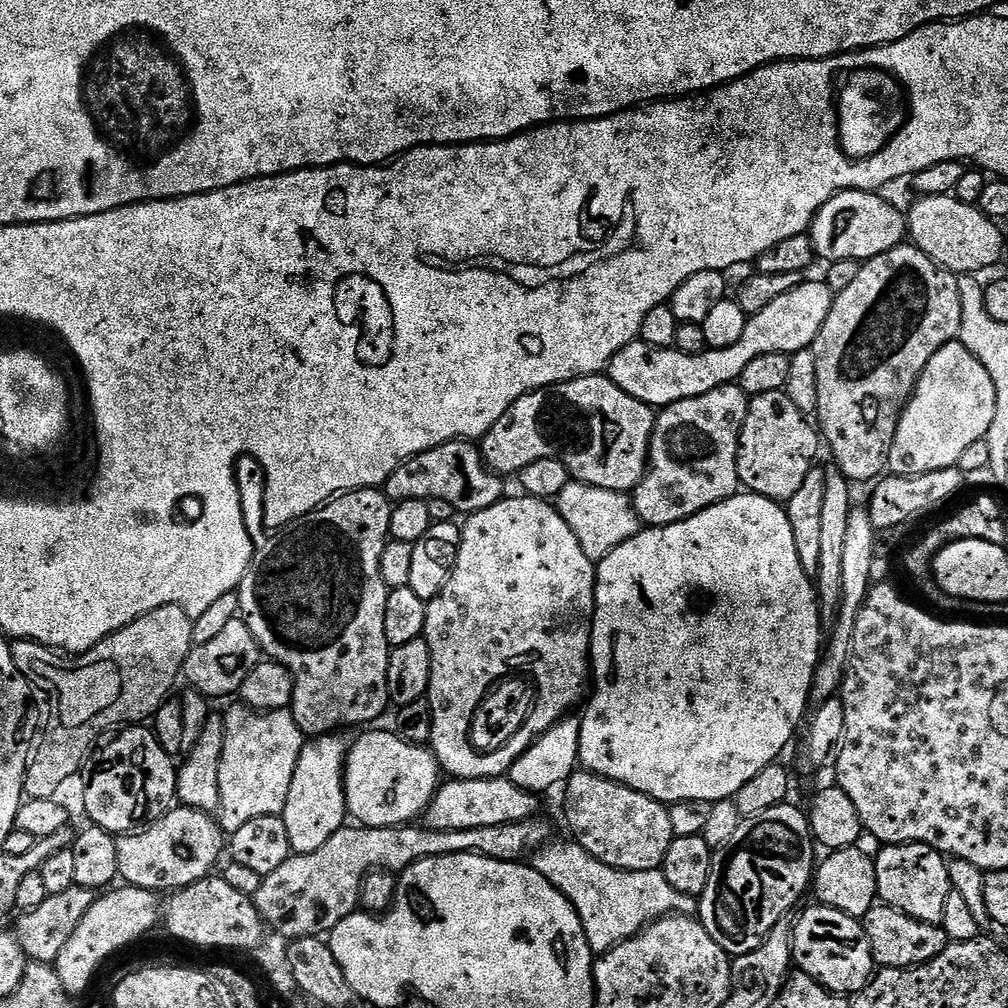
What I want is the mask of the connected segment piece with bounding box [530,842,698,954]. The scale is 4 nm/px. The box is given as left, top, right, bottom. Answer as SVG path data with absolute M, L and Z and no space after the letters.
M549 842L543 848L539 848L531 857L531 867L536 868L538 874L542 874L542 878L549 880L572 903L578 918L582 918L582 926L586 930L586 938L590 942L593 953L603 954L610 951L615 944L628 940L662 916L670 916L673 913L692 914L697 911L697 897L678 894L678 890L674 890L674 886L666 882L663 871L650 869L641 872L624 872L604 865L598 858L592 857L580 844L556 843Z

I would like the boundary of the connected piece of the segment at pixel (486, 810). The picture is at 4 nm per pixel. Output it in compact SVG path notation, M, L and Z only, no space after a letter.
M491 776L485 780L449 779L436 789L436 796L428 803L422 820L434 832L474 830L482 826L513 824L533 819L540 808L541 797L527 788L520 788L507 778Z

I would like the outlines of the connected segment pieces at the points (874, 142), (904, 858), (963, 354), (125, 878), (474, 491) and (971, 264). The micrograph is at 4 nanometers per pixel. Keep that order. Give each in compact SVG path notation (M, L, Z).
M861 68L845 80L844 89L838 92L838 143L852 160L865 160L881 152L899 134L909 119L910 108L900 81L891 72Z
M889 844L879 850L881 852L874 856L878 878L877 897L887 907L896 908L910 918L940 925L946 894L953 891L944 853L925 844Z
M953 342L942 346L934 358L920 375L912 399L900 415L898 430L894 434L894 442L890 446L890 458L887 471L893 476L921 476L927 472L937 472L943 468L955 468L958 458L974 442L985 439L990 430L990 422L994 422L996 413L996 391L994 382L990 382L990 374L986 374L986 366L982 366L980 358L972 353L965 344Z
M176 806L139 832L117 835L116 845L119 879L133 888L165 894L196 884L209 875L220 860L220 851L225 851L226 836L209 813Z
M451 440L437 448L426 450L405 464L400 464L394 474L382 486L389 500L426 500L431 498L450 502L457 513L481 512L505 499L505 481L497 476L487 464L475 443L467 440Z
M955 195L922 196L917 204L906 212L906 232L911 243L920 248L940 268L953 274L980 274L983 268L992 268L1004 252L1004 236L1000 233L1001 225L980 212L974 204L964 204Z

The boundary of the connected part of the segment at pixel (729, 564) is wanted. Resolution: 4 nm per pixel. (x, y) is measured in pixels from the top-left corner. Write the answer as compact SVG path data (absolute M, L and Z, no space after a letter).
M744 490L677 524L667 524L665 528L645 527L596 564L596 613L592 619L590 653L590 672L596 693L592 701L590 696L588 709L582 712L580 764L595 775L624 784L668 806L679 800L733 799L758 770L766 770L766 766L781 759L804 711L805 716L809 711L812 679L822 655L820 627L820 602L814 591L813 577L808 576L806 570L802 570L802 562L798 562L790 518L777 501Z

